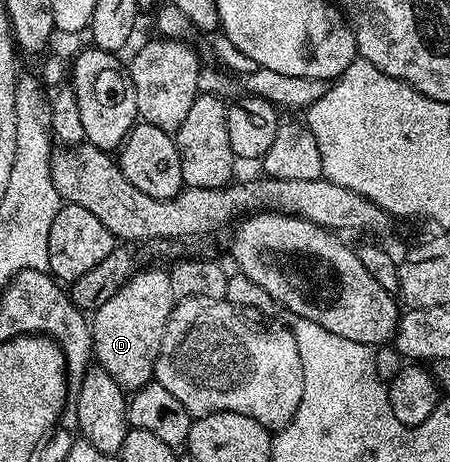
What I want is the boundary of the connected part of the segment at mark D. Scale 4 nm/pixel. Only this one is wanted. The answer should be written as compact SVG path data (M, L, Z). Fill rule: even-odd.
M159 269L140 271L126 281L109 300L94 310L90 318L91 348L98 368L103 369L124 391L134 391L148 385L155 375L157 355L161 351L161 339L165 335L167 321L177 299L173 295L170 272Z

